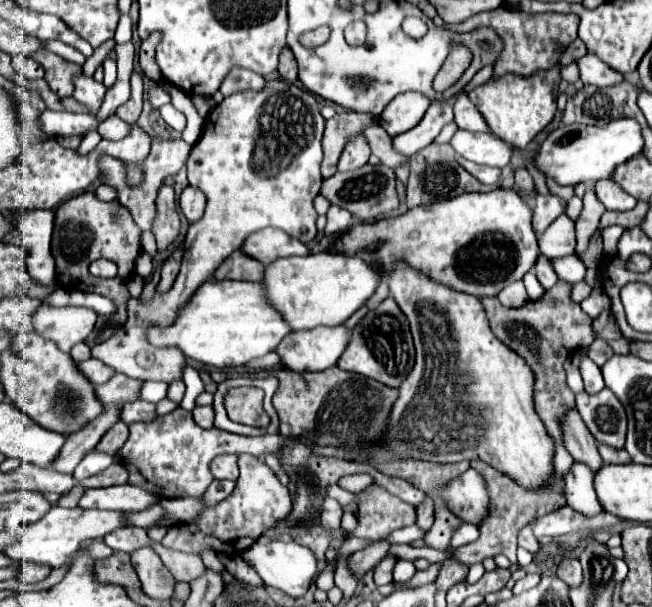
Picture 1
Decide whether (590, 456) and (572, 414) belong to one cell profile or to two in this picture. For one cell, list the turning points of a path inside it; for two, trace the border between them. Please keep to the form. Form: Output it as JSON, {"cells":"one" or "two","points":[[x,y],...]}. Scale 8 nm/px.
{"cells":"one","points":[[579,435]]}

